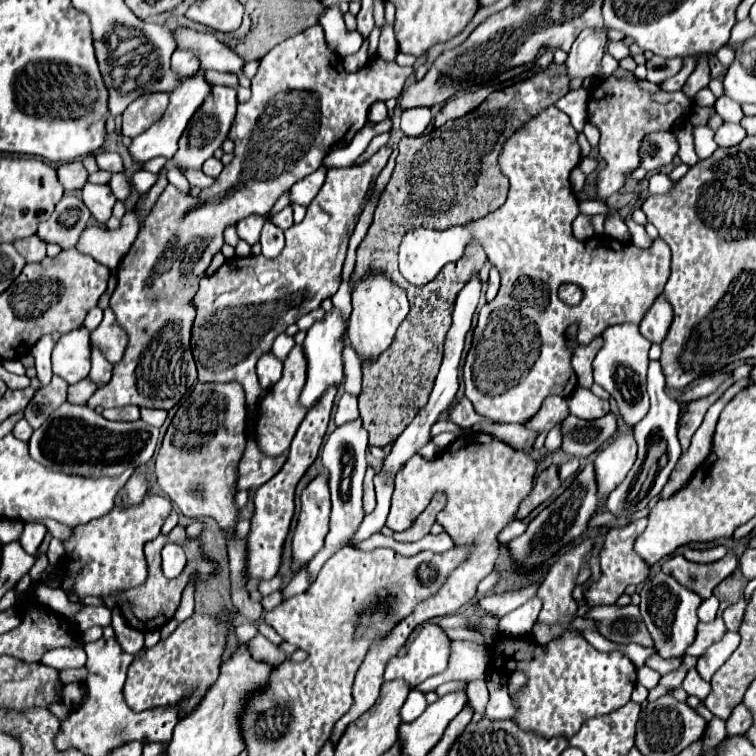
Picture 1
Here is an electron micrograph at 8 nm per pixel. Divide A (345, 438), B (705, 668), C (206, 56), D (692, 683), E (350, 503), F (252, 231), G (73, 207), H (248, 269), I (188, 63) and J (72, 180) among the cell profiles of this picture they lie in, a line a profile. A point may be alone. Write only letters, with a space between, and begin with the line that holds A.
A E
B
C
D
F
G
H
I
J

